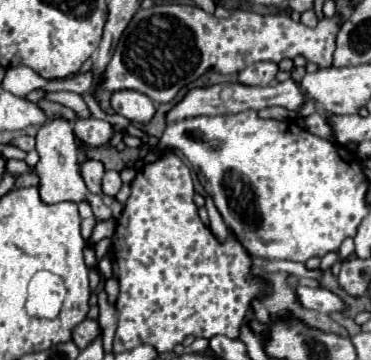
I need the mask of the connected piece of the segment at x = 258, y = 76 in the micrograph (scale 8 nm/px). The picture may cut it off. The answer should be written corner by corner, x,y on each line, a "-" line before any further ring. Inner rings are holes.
259,61
239,73
239,83
243,83
243,85
269,85
275,81
277,71
279,71
277,63

